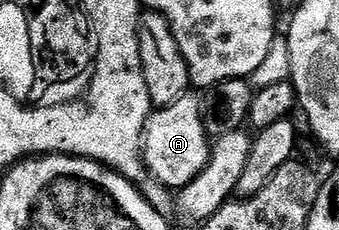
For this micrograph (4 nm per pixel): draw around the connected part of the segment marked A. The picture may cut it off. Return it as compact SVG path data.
M189 93L178 97L174 105L158 107L148 117L144 127L144 166L157 183L169 189L181 189L194 181L206 168L213 144L200 112L201 96Z

